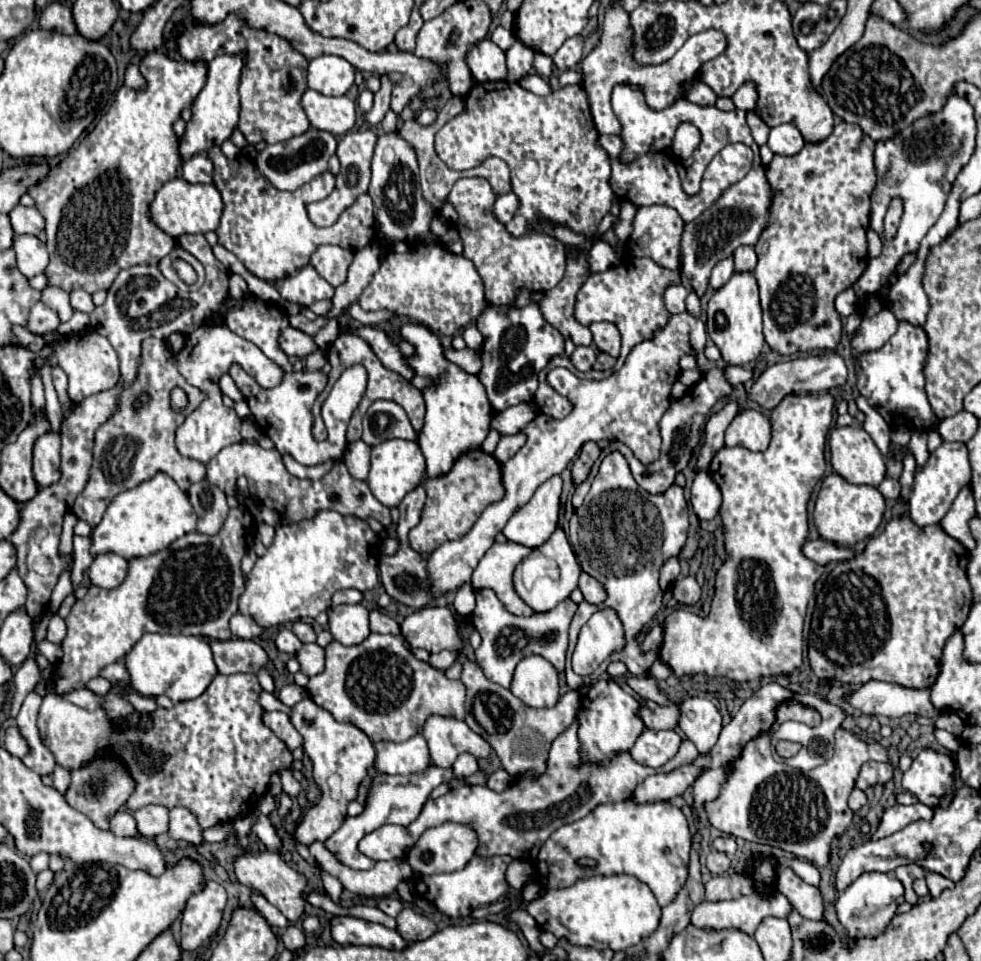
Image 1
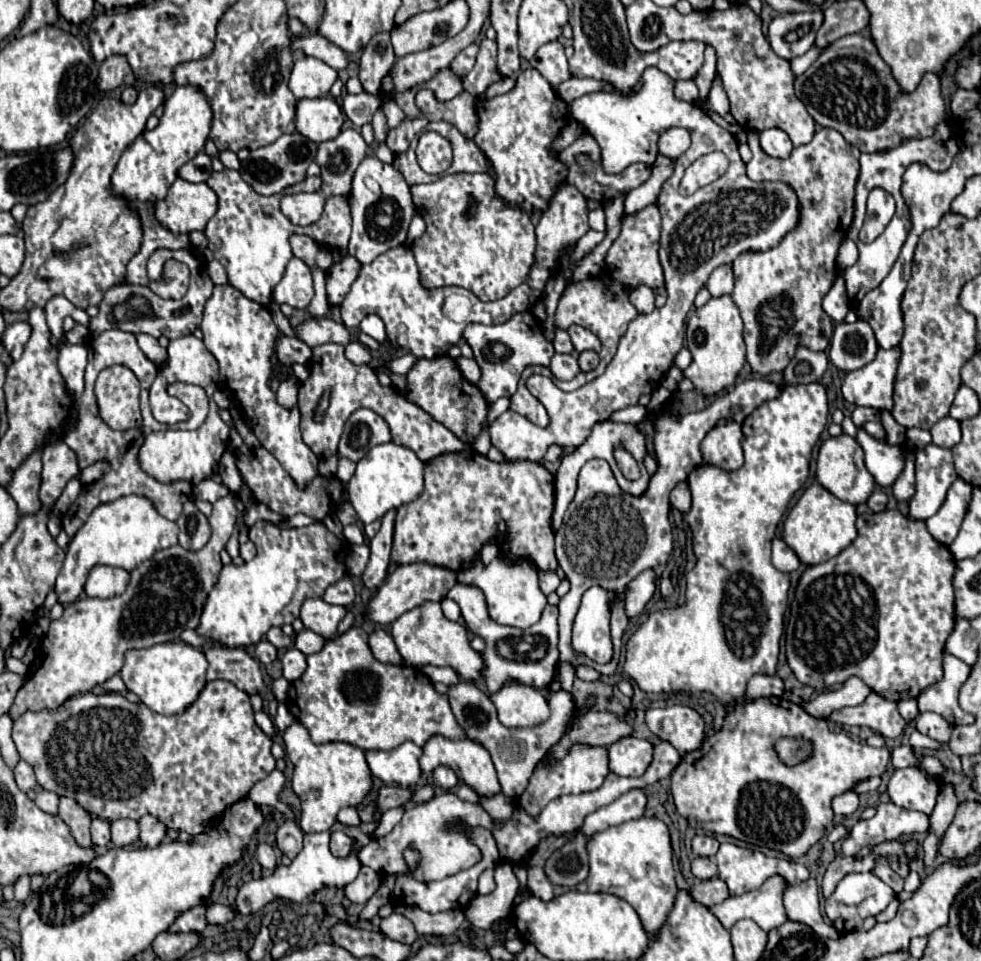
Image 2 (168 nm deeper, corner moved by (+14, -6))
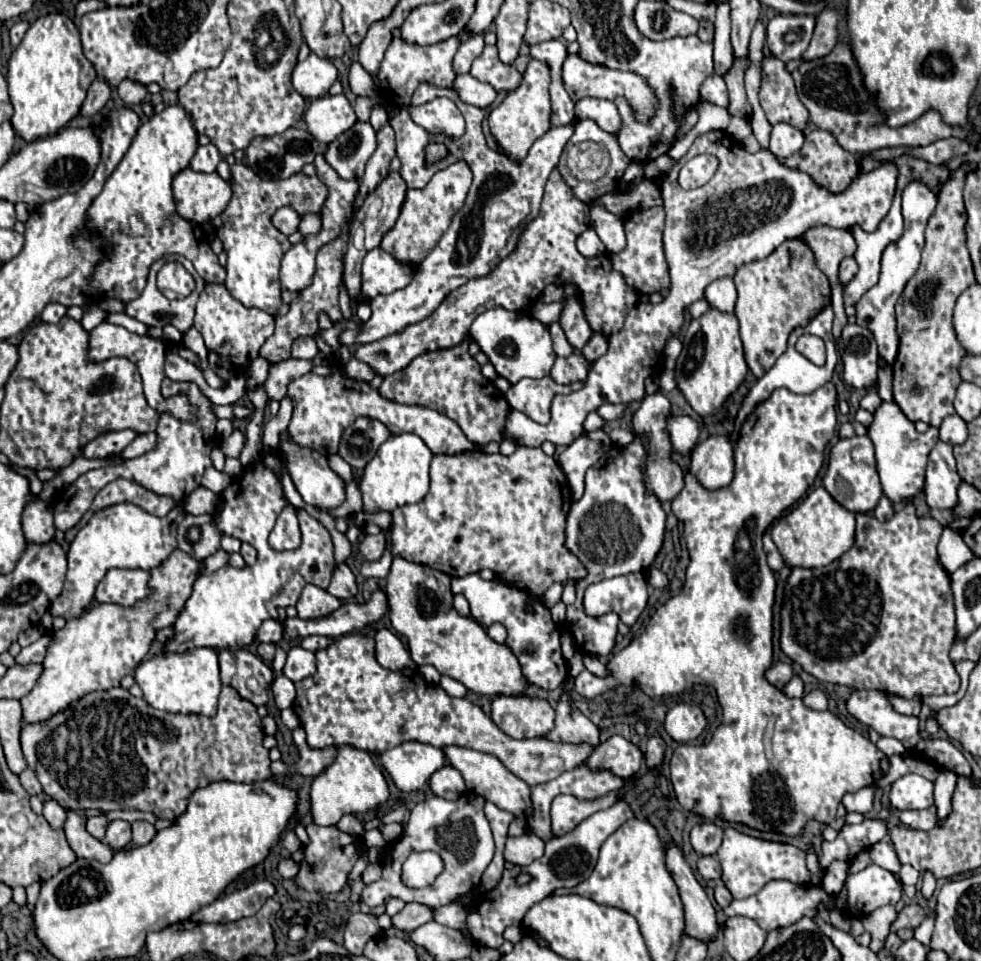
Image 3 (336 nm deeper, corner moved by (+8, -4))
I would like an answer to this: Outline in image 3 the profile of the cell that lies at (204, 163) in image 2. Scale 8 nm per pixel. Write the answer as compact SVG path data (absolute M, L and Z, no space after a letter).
M209 143L207 147L197 149L189 167L193 171L201 171L201 173L215 173L219 161L221 161L221 153L217 151L217 147L213 143Z

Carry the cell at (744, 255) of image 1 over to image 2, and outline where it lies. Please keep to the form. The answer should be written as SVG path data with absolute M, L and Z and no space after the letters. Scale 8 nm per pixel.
M721 265L721 267L717 267L717 269L711 273L711 277L709 277L709 281L707 281L705 287L709 289L711 297L729 295L729 293L733 291L733 269L731 269L731 265Z

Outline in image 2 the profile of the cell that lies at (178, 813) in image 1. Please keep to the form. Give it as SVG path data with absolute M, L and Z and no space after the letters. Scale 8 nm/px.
M143 815L139 819L139 841L145 847L157 847L165 837L165 825L153 815Z

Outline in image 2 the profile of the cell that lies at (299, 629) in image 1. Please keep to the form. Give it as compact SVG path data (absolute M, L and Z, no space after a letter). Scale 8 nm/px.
M271 627L269 631L267 631L267 641L269 643L273 643L277 649L281 649L281 647L289 647L291 645L291 639L281 631L281 627Z

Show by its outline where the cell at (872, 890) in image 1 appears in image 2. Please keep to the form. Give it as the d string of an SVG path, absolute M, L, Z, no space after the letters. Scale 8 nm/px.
M849 873L845 879L841 879L835 893L825 901L825 913L841 933L849 933L861 929L865 917L881 913L895 897L895 891L873 873Z

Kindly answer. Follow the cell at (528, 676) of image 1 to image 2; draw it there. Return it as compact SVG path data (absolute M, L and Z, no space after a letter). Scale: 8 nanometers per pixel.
M517 681L493 693L491 701L505 727L533 727L549 717L549 705L541 691Z

